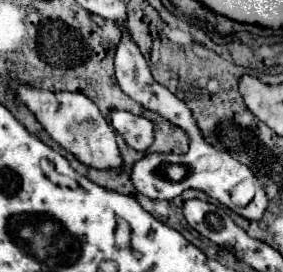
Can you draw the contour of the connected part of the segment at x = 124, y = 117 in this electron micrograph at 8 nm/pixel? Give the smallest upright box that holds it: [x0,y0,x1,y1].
[111,111,153,153]

